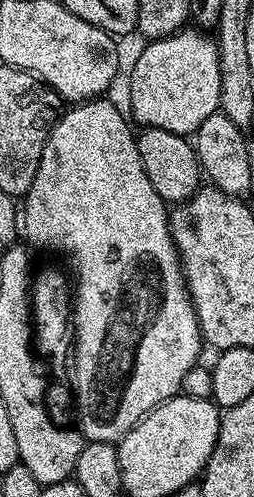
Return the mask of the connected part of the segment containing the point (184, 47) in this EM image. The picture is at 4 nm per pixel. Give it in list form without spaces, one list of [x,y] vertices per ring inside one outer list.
[[[183,29],[163,39],[147,42],[146,48],[134,59],[134,68],[130,71],[130,111],[133,122],[142,127],[168,129],[168,133],[193,136],[198,127],[212,113],[220,109],[220,61],[218,45],[209,34],[201,30]]]

